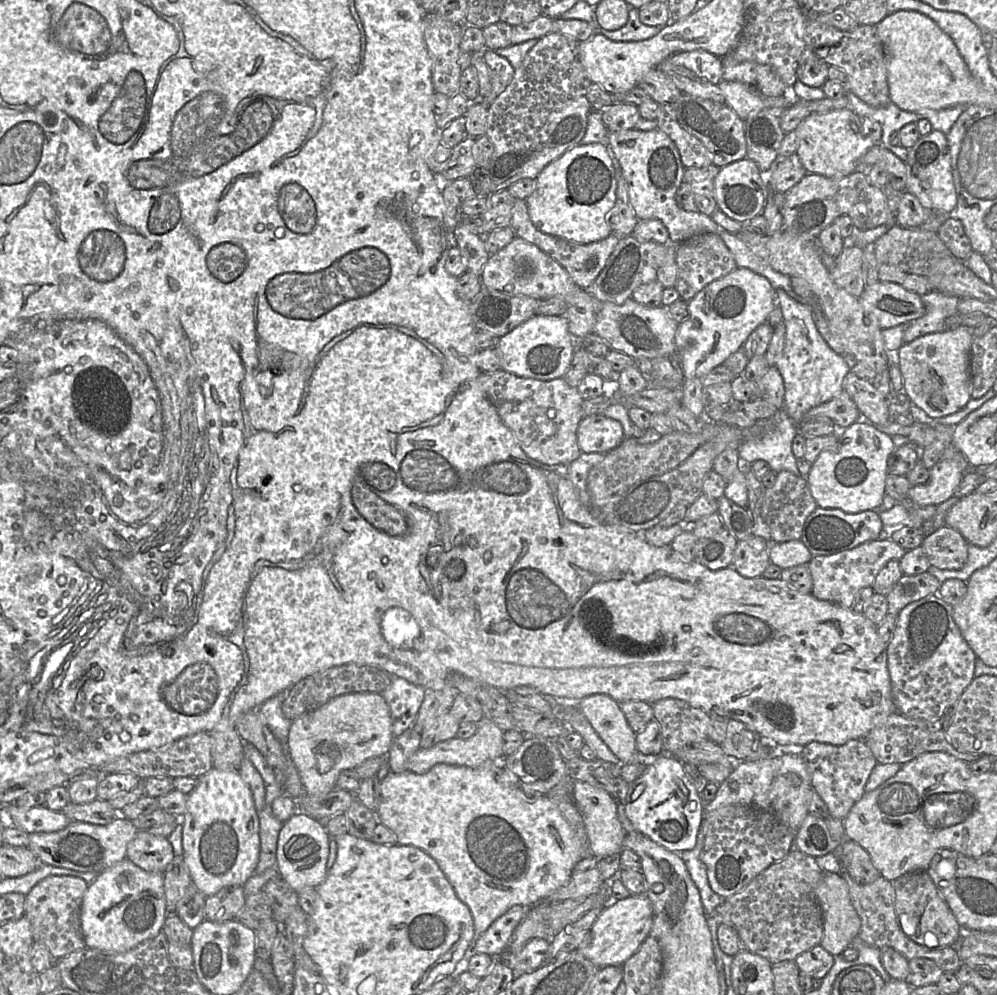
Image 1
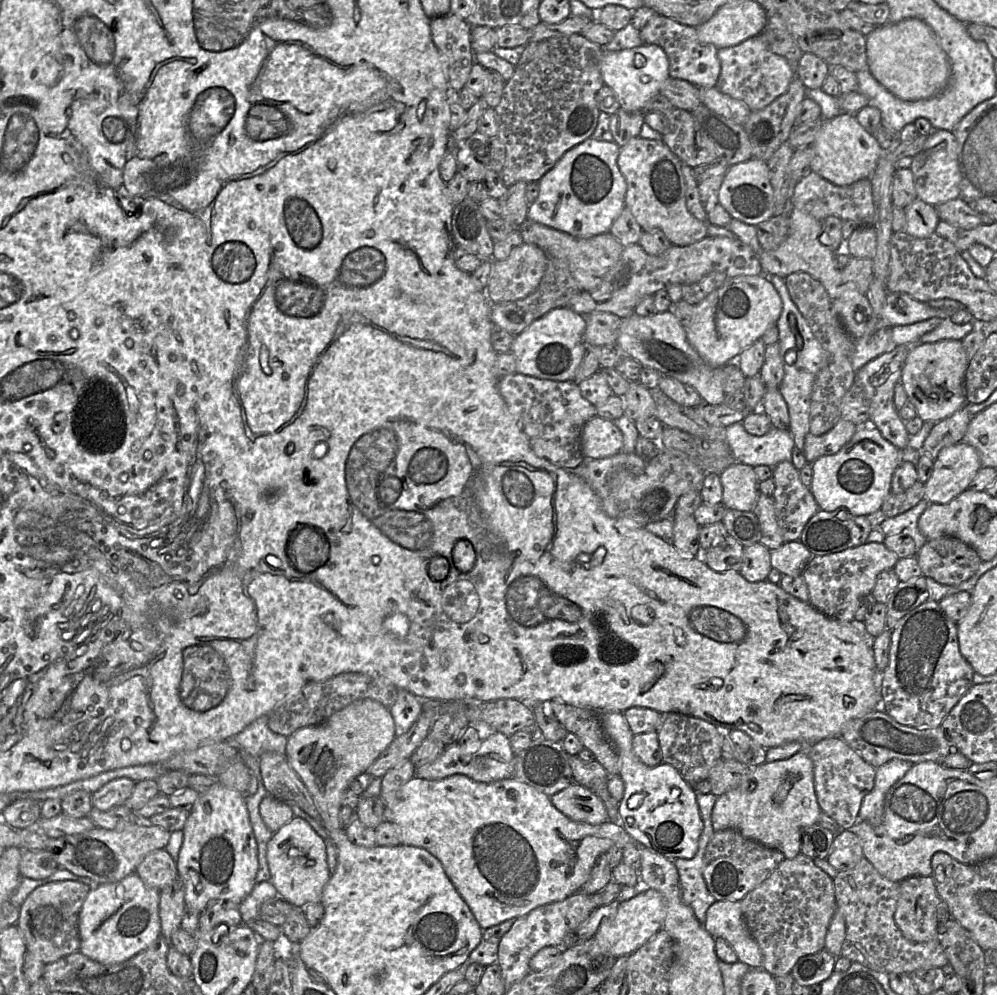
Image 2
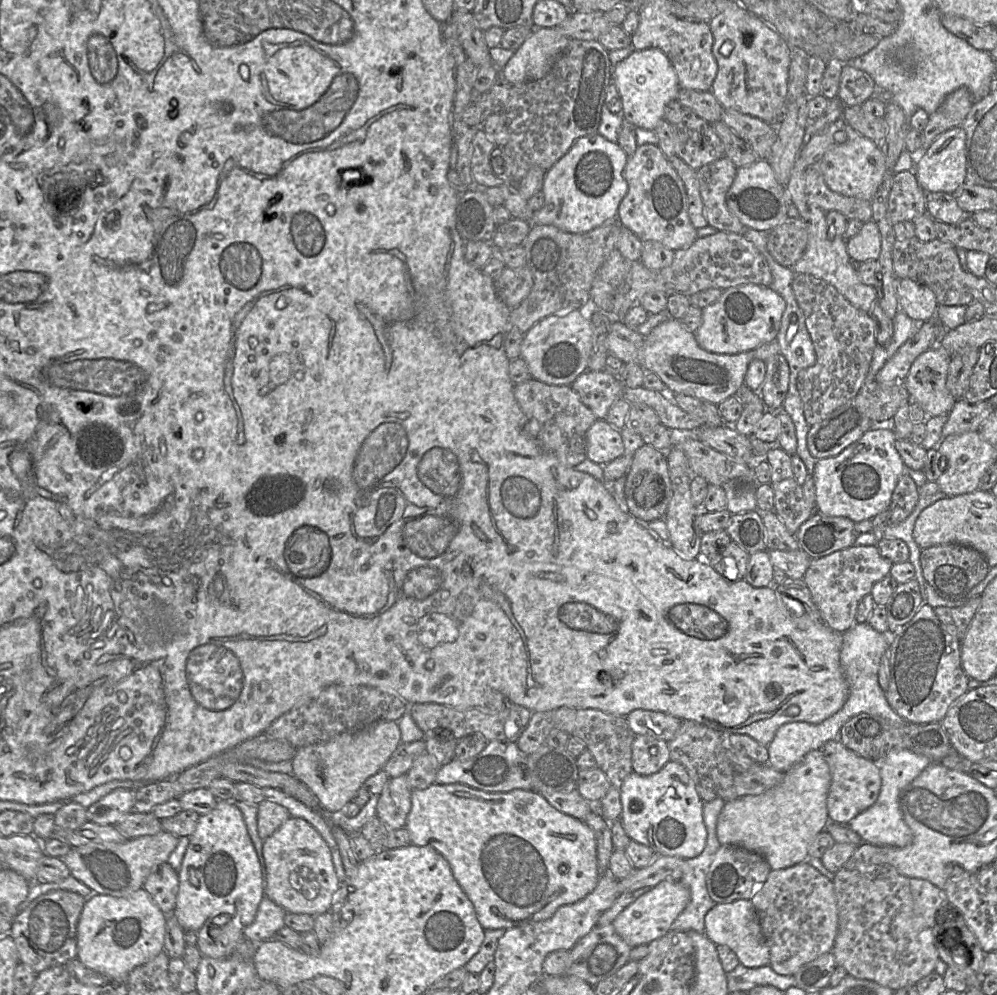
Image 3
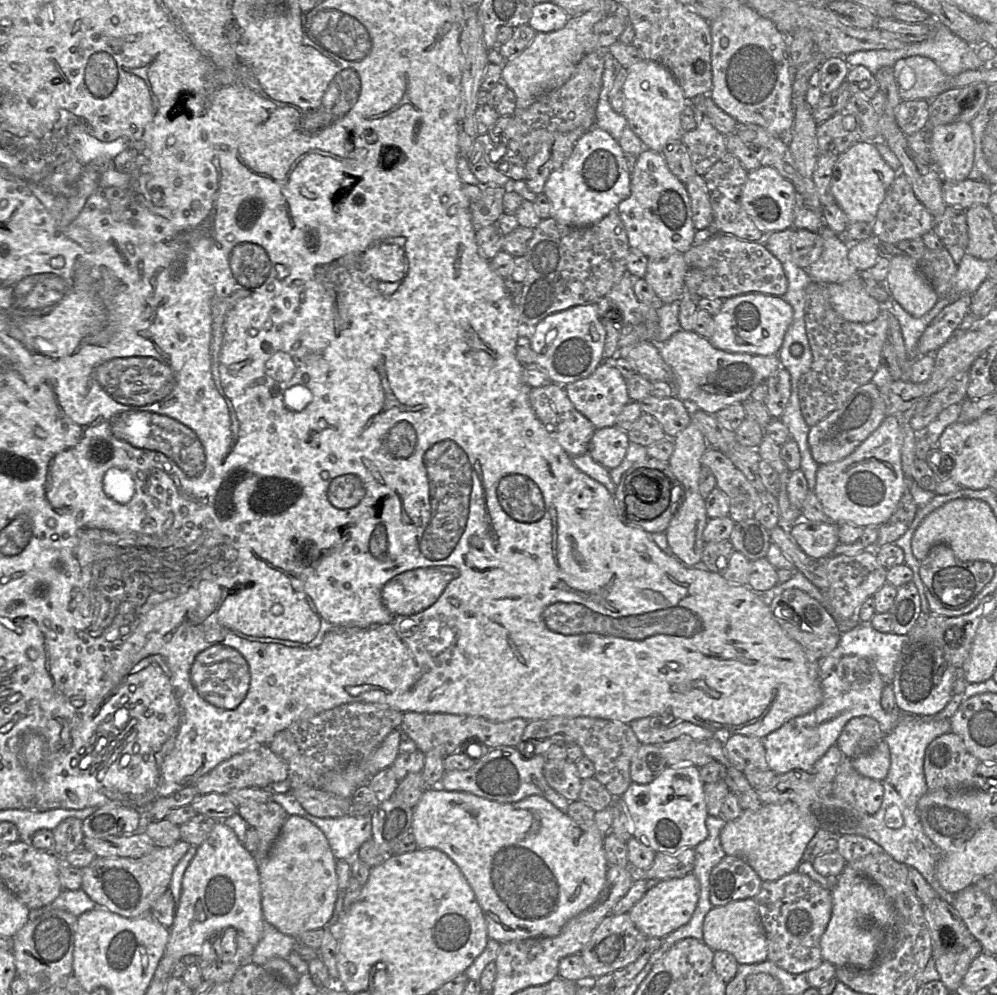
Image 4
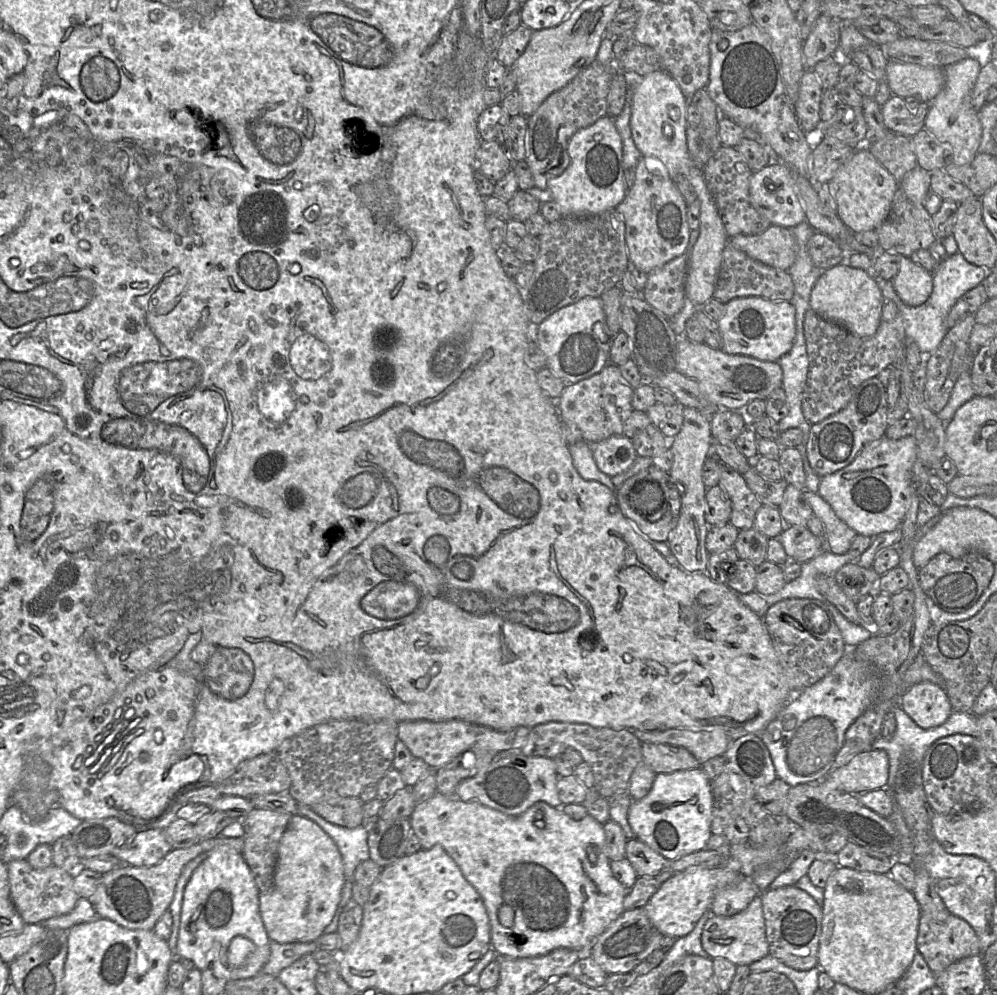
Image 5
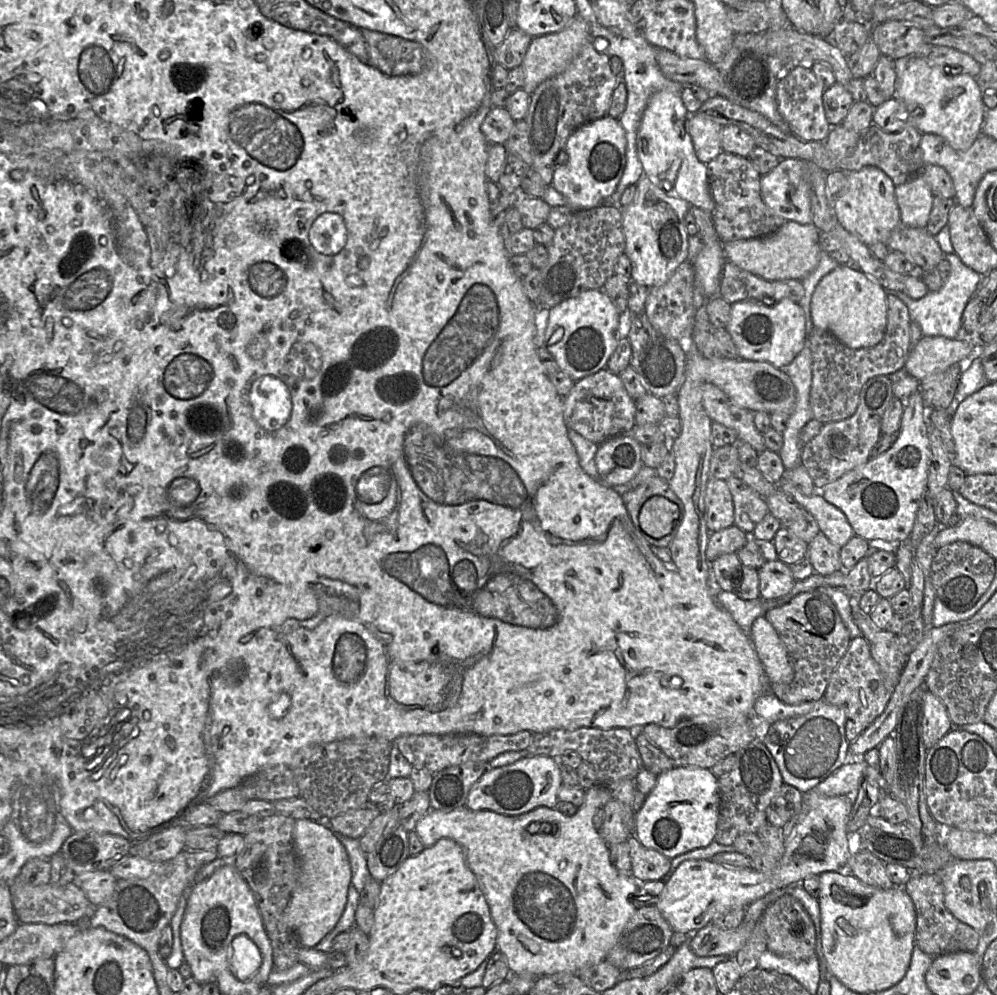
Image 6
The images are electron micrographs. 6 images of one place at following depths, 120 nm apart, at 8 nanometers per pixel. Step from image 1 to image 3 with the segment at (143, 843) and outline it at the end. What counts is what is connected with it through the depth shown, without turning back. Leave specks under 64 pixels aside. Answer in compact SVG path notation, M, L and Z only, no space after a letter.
M168 862L153 871L147 877L143 887L165 915L174 913L179 889L179 874Z

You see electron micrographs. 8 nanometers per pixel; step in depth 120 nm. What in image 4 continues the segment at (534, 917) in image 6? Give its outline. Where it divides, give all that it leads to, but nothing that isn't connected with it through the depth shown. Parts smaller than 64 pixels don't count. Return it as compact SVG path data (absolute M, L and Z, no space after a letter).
M437 786L428 788L413 808L410 831L414 835L419 849L436 848L444 852L459 867L483 911L488 937L502 944L527 938L557 936L571 918L589 908L598 899L604 889L606 872L609 867L604 851L604 839L611 832L611 827L612 812L610 807L595 813L592 826L579 826L567 813L560 811L551 802L538 795L528 796L514 803L502 803L467 792L446 791Z

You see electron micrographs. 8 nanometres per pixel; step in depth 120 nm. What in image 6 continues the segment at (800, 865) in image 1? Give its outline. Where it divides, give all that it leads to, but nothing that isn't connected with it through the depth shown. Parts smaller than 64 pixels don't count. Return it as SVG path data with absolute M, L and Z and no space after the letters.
M791 893L771 903L763 912L762 924L767 934L767 949L779 956L805 960L813 956L816 948L816 931L808 912Z

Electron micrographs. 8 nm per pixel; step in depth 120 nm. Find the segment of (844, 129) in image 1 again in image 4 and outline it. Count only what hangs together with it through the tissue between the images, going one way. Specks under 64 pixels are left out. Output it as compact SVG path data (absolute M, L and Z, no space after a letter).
M861 141L840 153L833 167L831 192L849 223L872 224L896 172L883 160L874 141Z

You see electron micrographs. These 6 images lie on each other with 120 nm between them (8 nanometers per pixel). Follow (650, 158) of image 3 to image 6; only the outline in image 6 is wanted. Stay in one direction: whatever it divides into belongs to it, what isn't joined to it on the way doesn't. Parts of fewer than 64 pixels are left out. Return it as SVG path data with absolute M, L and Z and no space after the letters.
M645 174L636 183L637 193L631 204L621 208L625 235L625 254L632 265L631 281L647 288L665 284L676 268L688 260L688 237L684 215L689 203L668 195Z

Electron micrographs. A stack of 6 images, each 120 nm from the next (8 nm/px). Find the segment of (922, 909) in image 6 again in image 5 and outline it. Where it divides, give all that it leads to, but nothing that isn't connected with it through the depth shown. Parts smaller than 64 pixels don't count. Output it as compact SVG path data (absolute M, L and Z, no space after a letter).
M922 910L916 945L917 950L925 958L935 976L963 958L981 955L981 948L976 932L967 922L951 913L949 913L945 920L936 920L929 913Z

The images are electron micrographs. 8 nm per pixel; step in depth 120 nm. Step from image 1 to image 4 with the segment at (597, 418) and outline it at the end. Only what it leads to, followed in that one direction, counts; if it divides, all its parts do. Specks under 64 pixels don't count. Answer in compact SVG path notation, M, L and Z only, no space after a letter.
M616 426L596 429L589 454L595 462L611 470L623 462L629 444L627 432Z

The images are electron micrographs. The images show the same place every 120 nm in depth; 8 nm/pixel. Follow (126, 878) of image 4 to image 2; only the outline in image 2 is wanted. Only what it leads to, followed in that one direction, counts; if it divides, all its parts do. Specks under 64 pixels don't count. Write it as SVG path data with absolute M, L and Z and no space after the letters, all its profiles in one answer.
M138 821L115 830L95 827L84 833L52 838L46 850L54 856L59 868L90 878L96 884L114 883L136 872L147 854L165 848L171 833L150 825L149 821Z

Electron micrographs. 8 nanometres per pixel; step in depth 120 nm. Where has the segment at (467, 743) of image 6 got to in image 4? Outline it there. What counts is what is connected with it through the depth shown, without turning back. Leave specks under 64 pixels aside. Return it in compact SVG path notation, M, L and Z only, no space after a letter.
M405 712L399 730L409 736L416 744L417 749L424 754L431 750L437 750L441 757L446 758L470 740L480 741L488 748L516 747L521 741L528 723L529 721L523 718L498 722L466 715Z

